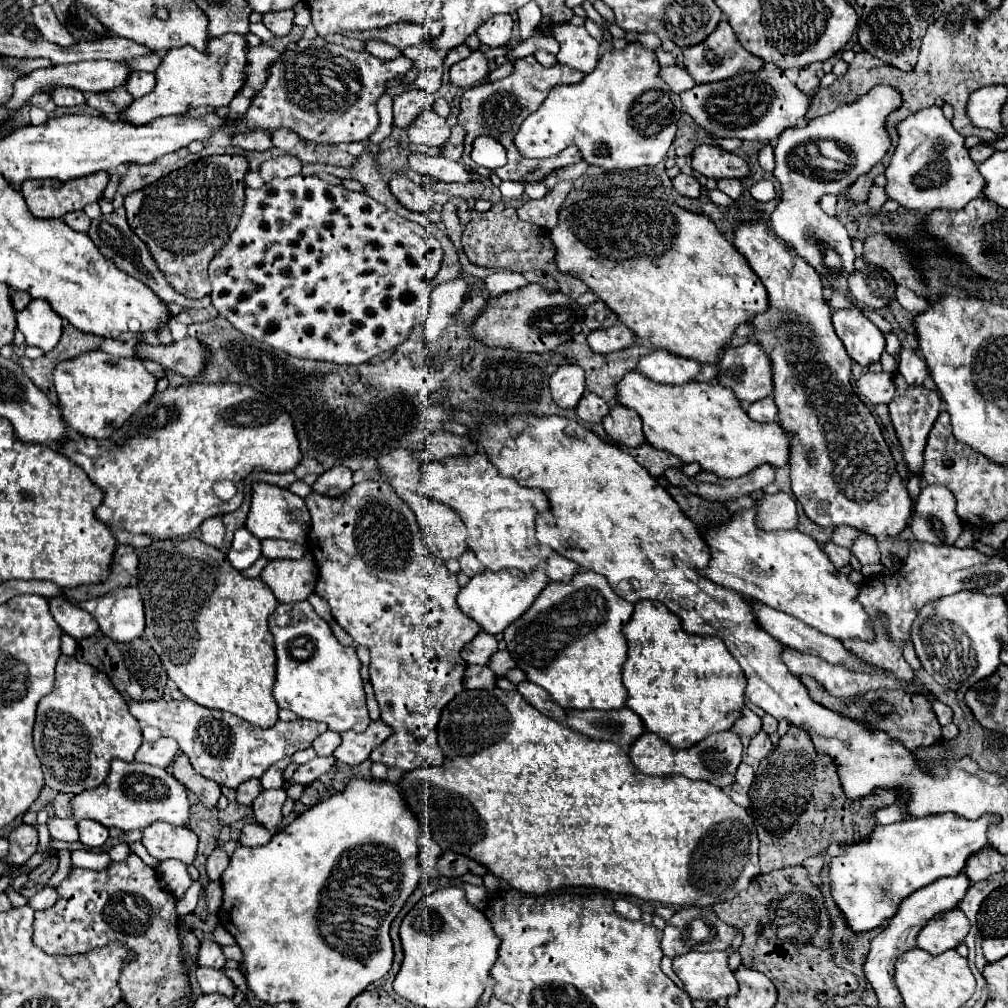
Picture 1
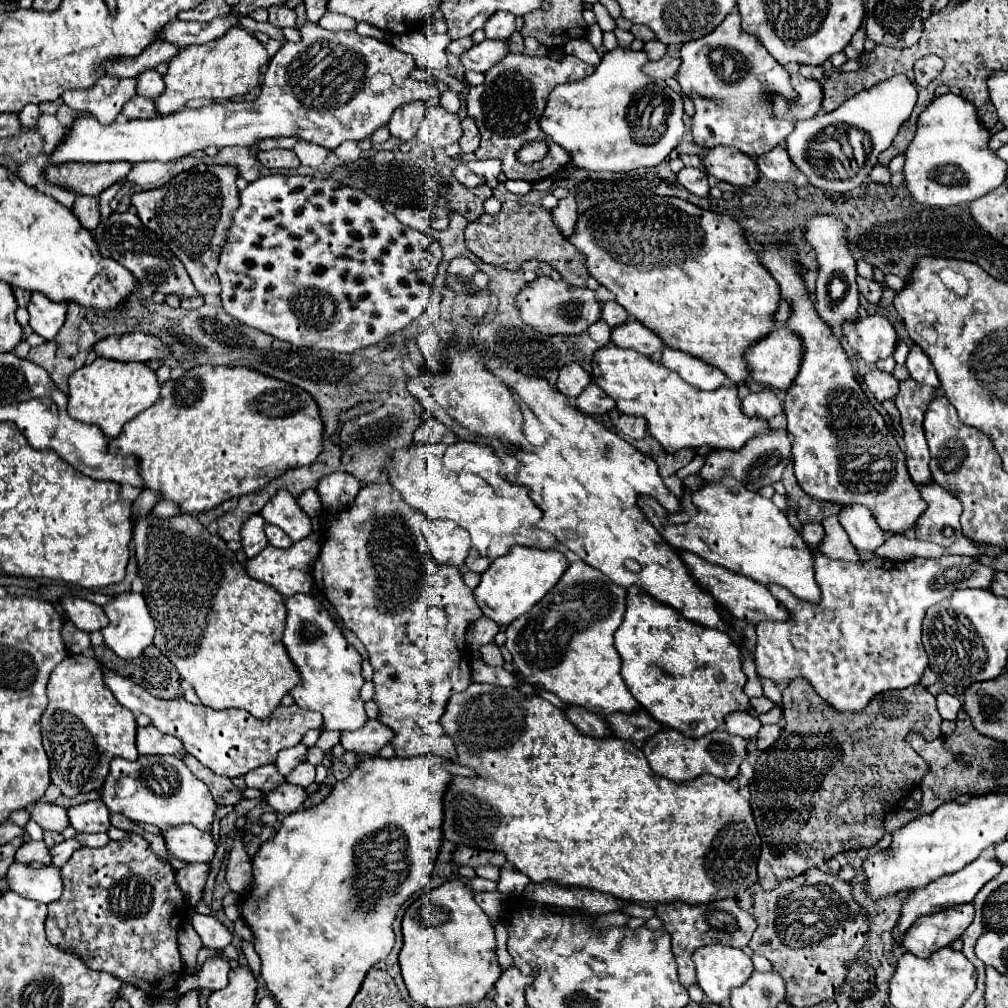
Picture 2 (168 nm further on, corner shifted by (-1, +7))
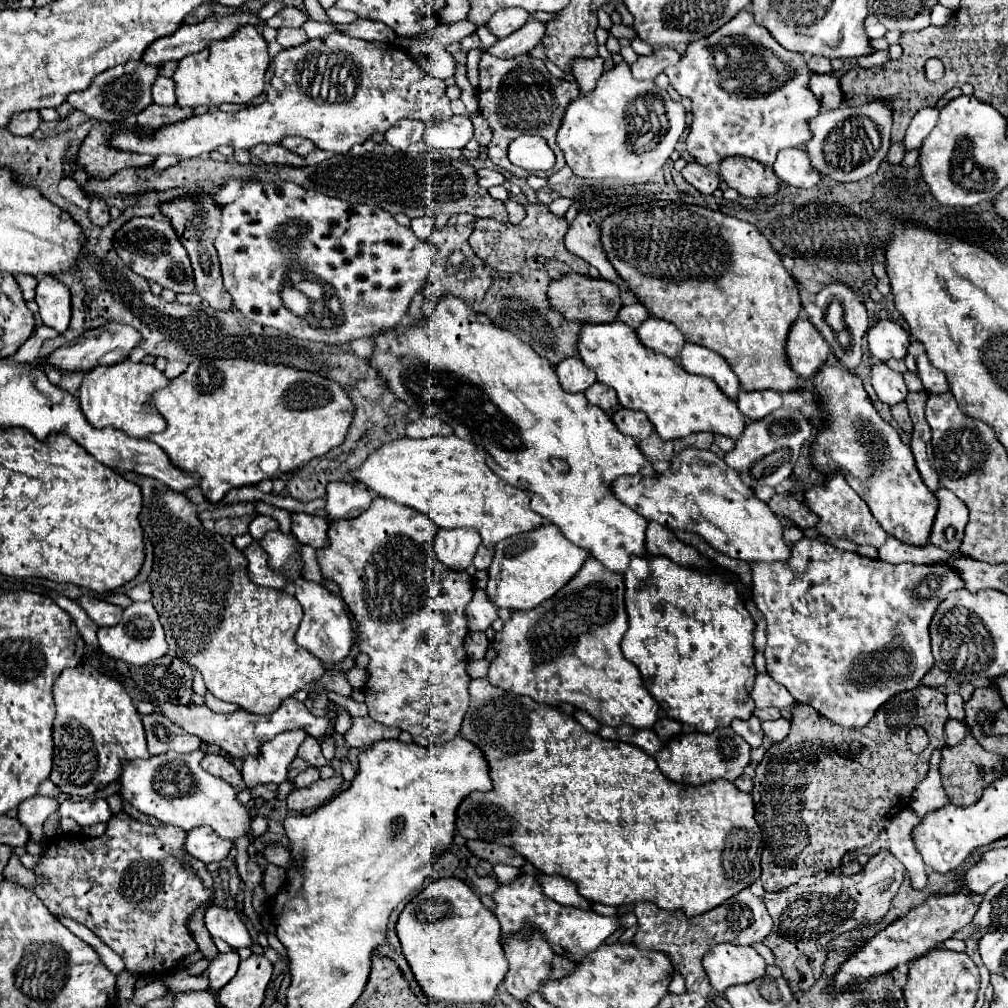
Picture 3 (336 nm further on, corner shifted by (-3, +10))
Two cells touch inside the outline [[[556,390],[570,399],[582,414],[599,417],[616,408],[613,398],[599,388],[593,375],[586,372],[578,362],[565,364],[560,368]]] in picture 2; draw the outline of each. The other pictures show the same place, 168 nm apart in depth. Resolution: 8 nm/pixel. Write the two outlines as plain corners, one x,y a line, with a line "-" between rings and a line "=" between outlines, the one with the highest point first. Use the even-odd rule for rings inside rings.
571,362
560,368
556,390
572,401
592,382
594,382
592,374
586,372
578,362
=
595,381
587,385
572,402
582,414
596,418
616,408
615,400
609,397
602,388
599,388

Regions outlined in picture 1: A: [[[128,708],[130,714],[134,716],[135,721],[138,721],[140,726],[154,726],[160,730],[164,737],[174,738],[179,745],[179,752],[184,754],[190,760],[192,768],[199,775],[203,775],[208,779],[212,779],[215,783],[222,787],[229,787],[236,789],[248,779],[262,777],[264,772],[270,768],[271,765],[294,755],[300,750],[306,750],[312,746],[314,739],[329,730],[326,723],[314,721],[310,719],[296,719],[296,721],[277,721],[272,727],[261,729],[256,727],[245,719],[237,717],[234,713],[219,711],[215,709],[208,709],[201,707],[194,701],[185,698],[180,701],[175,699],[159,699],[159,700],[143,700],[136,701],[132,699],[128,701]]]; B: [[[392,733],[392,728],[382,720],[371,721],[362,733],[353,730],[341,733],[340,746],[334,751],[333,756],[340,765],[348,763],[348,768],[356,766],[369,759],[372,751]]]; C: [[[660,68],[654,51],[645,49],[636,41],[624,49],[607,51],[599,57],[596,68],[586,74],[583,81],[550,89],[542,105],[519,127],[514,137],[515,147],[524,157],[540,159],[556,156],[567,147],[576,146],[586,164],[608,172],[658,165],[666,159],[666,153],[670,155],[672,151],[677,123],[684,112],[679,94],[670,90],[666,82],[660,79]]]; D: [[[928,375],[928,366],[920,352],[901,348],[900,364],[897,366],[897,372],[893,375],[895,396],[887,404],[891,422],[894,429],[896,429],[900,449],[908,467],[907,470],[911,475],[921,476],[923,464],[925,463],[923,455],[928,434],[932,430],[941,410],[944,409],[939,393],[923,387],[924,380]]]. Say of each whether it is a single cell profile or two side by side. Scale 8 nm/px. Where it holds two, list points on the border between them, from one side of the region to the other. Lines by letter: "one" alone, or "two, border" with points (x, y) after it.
A: one
B: one
C: one
D: two, border (897, 372), (909, 384), (922, 386)

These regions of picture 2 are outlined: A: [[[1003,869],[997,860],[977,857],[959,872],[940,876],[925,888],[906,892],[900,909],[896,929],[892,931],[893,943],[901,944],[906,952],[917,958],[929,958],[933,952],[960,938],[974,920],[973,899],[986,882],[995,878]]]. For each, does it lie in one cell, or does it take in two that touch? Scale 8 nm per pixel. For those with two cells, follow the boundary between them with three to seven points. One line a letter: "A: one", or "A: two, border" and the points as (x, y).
A: two, border (972, 903), (956, 903), (940, 911), (919, 917), (904, 932), (901, 943)

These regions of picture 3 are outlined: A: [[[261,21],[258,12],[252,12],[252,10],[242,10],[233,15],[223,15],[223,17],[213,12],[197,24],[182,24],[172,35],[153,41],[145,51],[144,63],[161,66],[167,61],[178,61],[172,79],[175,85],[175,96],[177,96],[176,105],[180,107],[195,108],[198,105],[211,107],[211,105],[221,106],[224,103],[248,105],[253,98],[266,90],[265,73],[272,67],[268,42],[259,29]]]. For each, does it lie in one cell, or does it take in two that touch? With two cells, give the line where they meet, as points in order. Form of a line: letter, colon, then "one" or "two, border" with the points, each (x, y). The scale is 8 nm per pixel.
A: two, border (258, 27), (247, 24), (230, 37), (213, 40), (206, 47), (187, 54), (178, 62)

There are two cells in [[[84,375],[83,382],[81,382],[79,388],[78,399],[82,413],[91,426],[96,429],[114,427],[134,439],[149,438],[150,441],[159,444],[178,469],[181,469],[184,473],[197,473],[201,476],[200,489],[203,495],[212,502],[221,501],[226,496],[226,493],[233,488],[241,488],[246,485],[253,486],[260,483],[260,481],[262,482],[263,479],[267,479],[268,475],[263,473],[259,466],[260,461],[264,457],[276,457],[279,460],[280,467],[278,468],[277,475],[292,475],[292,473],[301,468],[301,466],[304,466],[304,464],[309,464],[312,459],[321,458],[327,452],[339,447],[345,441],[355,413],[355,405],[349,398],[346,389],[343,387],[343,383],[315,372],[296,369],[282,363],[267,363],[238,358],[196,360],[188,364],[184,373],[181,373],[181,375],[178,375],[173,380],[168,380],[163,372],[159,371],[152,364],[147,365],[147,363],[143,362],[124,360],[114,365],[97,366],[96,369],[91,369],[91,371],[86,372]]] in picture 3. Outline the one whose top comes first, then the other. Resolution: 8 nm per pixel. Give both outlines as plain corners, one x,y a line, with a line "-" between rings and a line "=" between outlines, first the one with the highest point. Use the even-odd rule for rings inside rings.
238,358
192,361
184,373
154,393
152,406
167,425
162,433
150,435
149,440
159,444
178,469
199,474
200,489
212,502
221,501
233,488
253,486
267,479
268,475
259,466
264,457
279,460
277,475
292,475
312,459
339,447
345,441
355,413
355,405
343,383
333,378
282,363
=
124,360
114,365
97,366
84,375
78,399
91,426
96,429
114,427
134,439
148,439
166,429
167,422
152,406
152,397
164,389
169,380
152,364

